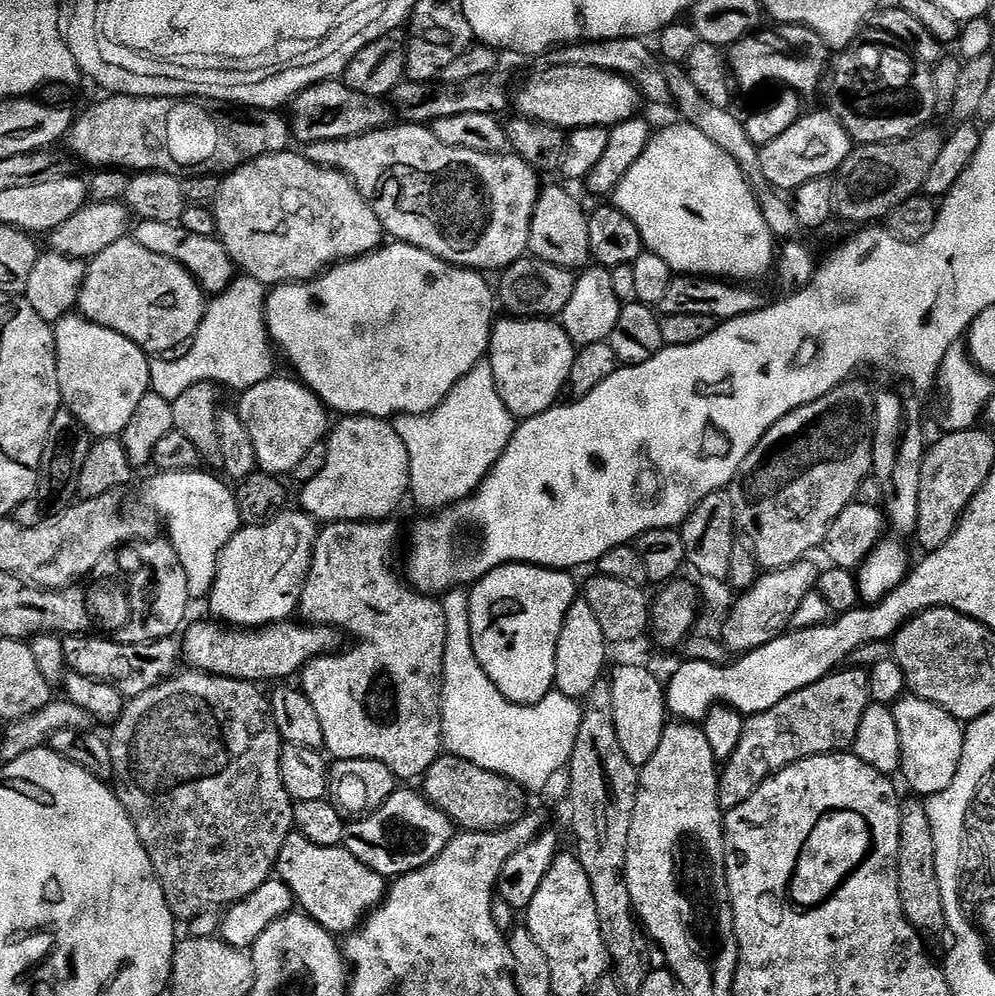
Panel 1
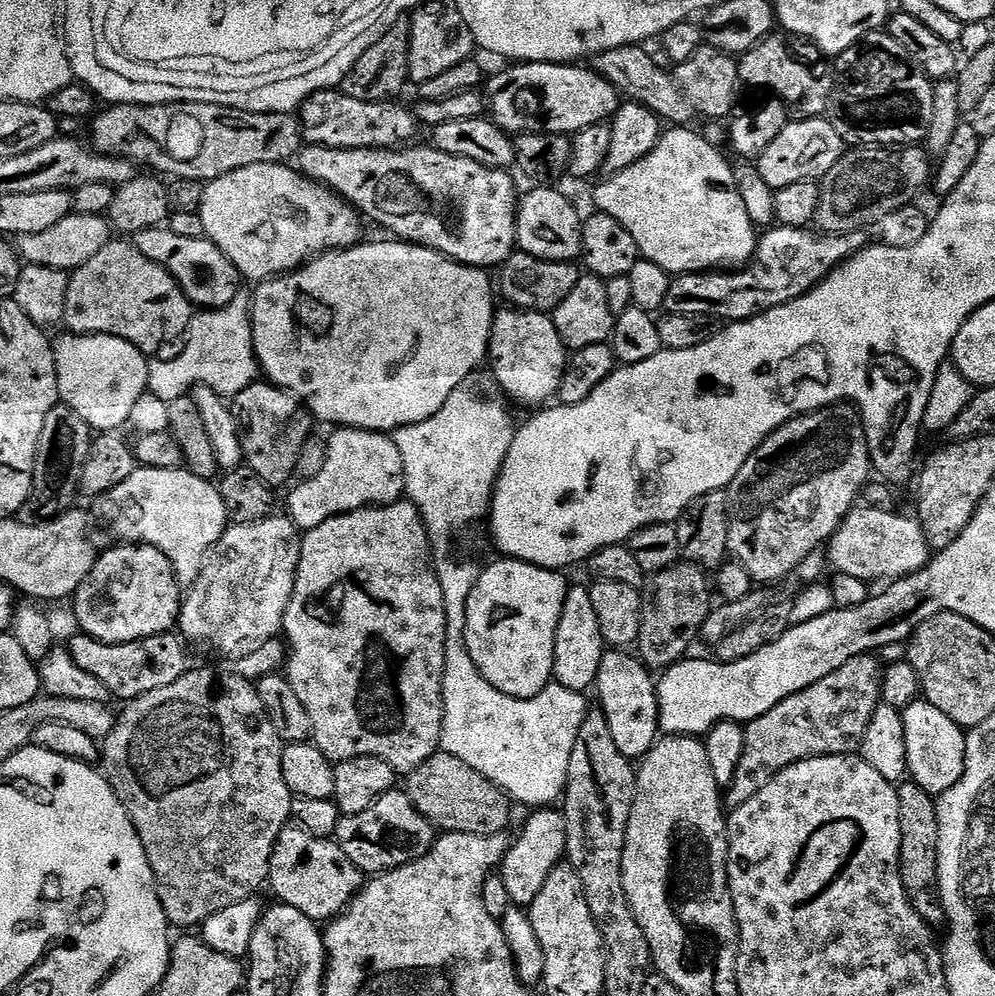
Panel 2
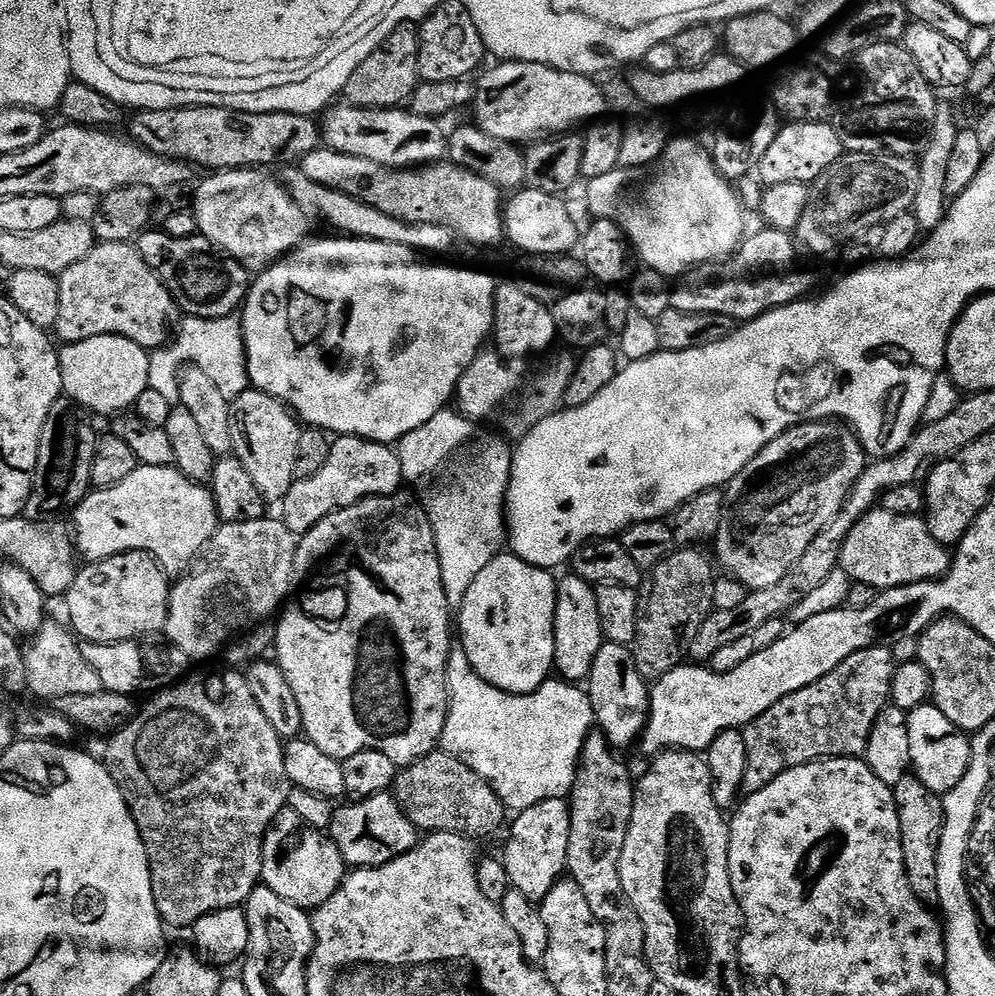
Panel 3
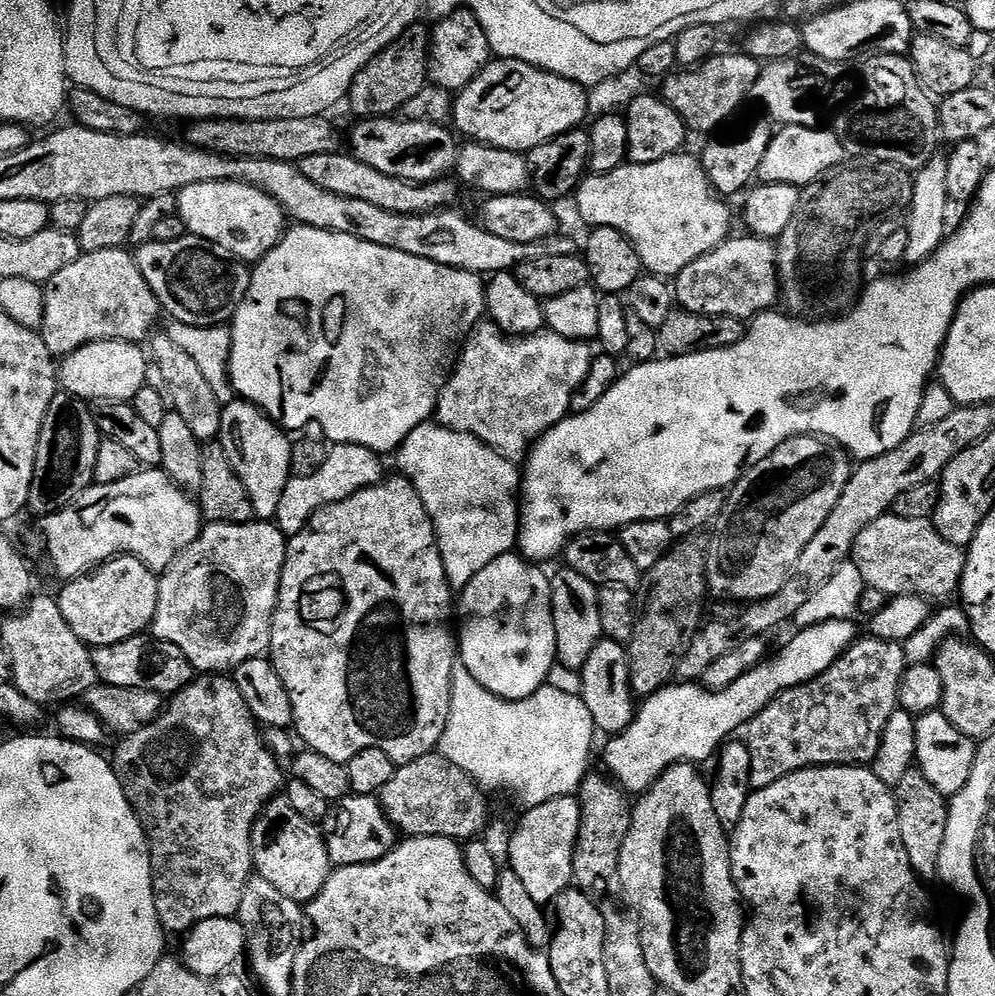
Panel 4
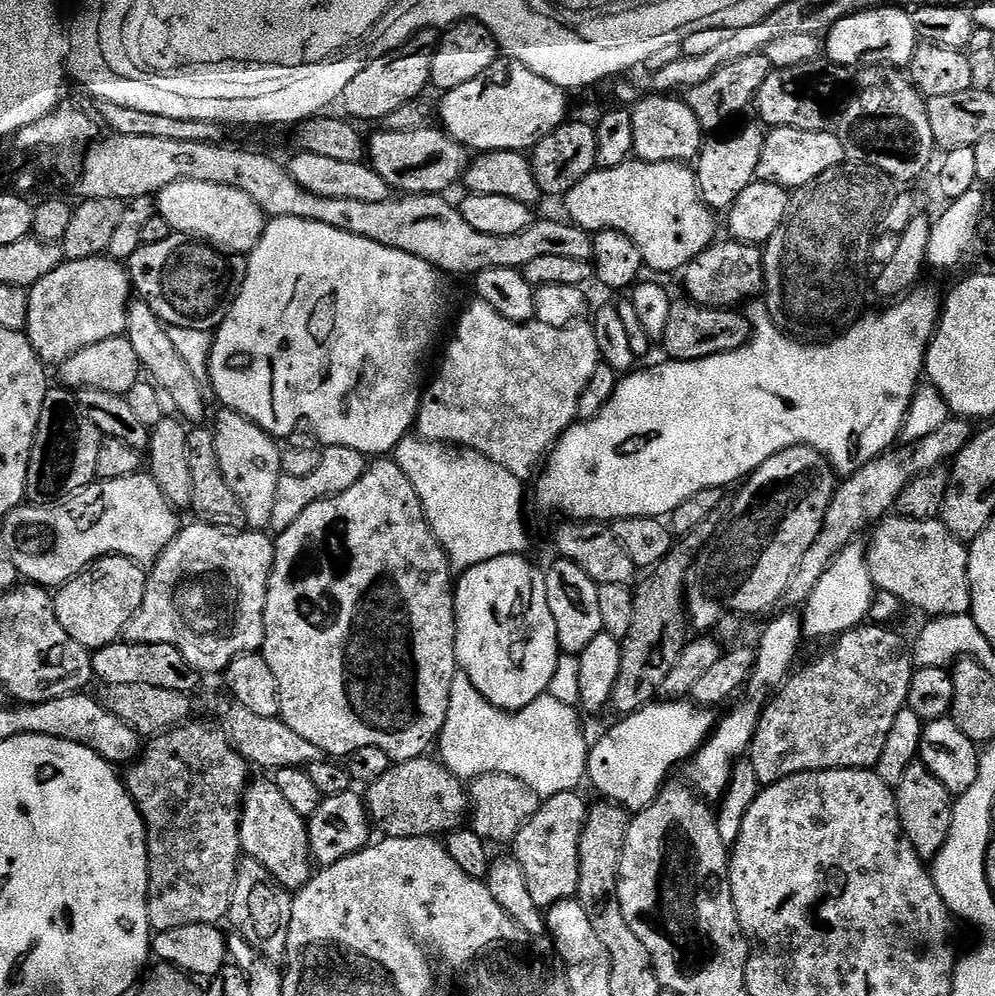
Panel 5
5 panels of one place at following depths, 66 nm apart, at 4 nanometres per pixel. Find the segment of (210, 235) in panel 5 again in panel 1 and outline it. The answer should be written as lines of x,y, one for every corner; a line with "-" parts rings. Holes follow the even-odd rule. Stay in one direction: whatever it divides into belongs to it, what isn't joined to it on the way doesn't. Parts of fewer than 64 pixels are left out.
295,150
263,156
252,160
249,164
244,164
235,172
227,173
220,185
220,193
217,194
214,211
216,214
216,236
226,246
233,264
243,275
258,278
258,282
262,282
265,286
296,284
300,280
313,280
321,272
326,272
329,268
344,263
345,260
357,260
359,256
367,256
368,253
376,251
377,248
381,247
383,240
380,239
385,239
386,236
383,226
374,214
372,205
366,198
362,198
362,194
354,186
354,182
349,176
335,172
333,168
322,168

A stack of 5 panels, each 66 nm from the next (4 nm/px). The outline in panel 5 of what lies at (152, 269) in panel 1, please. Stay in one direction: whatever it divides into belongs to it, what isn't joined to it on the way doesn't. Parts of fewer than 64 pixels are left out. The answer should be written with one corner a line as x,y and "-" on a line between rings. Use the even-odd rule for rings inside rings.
108,254
59,264
28,292
26,335
30,346
45,365
59,366
78,354
78,350
94,346
94,342
124,336
128,331
128,305
133,296
127,267

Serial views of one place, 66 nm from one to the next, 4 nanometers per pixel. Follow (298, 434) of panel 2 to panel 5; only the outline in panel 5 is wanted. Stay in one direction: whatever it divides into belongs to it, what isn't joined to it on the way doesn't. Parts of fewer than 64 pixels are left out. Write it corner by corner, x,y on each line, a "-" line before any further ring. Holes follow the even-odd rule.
220,410
214,425
214,446
222,478
226,478
226,486
234,490
234,498
238,498
242,514
246,514
247,527
252,530
267,529
274,511
274,494
278,492
278,482
282,475
281,445
269,432
262,430
242,414

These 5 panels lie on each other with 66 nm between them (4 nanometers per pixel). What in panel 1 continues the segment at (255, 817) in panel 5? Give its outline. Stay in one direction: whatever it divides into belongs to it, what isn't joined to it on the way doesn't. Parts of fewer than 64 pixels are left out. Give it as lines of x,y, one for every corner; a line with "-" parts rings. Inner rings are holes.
293,831
286,838
280,857
276,860
276,872
279,879
290,886
292,899
299,911
333,934
355,932
386,895
385,877
358,862
354,854
350,854
343,846
314,846
310,838
298,831

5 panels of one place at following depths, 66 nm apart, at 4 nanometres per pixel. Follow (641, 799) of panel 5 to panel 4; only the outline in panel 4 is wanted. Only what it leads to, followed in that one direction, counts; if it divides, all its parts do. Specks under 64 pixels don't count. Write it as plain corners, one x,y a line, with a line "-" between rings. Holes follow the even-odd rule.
827,620
821,624
812,624
809,628
800,628
797,636
773,660
765,659
746,674
742,674
738,682
725,688
713,690
705,688
700,682
665,684
639,705
636,719
632,721
630,727
607,741
609,744
604,748
604,764
608,767
607,775
625,792
643,794
671,764
701,762
700,760
708,759
711,761
719,753
725,741
733,734
739,733
736,732
739,728
741,731
747,726
774,697
781,696
786,690
816,680
823,672
830,670
830,666
834,666
834,662
838,662
838,658
844,656
849,646
856,643
858,633
854,625
852,620

